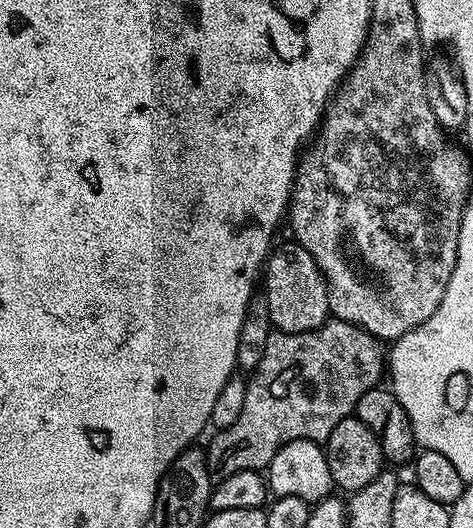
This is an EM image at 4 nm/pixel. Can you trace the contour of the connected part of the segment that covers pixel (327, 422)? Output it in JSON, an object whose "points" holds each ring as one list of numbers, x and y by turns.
{"points":[[329,319,314,331,305,333,282,333,273,331,264,347,261,362,247,378,245,402,242,413,230,427,219,430,217,436,206,445,208,472,219,479,247,469,267,470,276,460,276,452,291,441,327,442,330,431,342,423,342,419,353,416,358,399,366,391,381,384,380,376,386,373,386,345,379,337,370,335,357,325]]}

